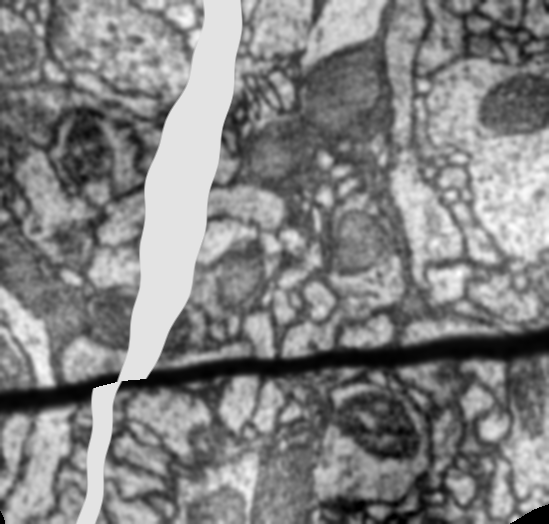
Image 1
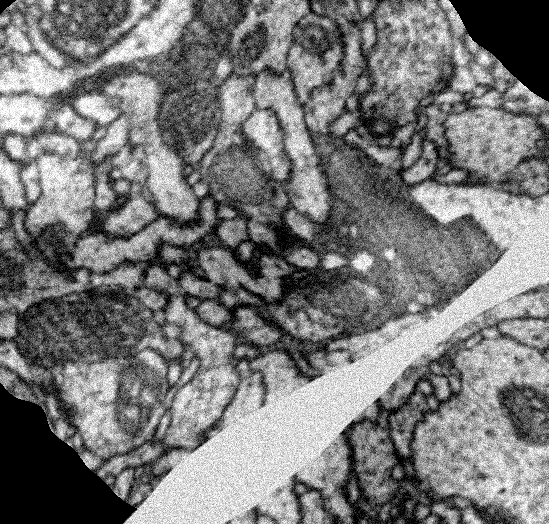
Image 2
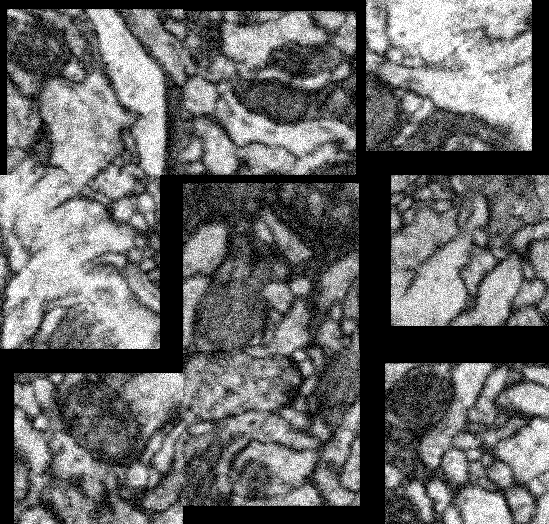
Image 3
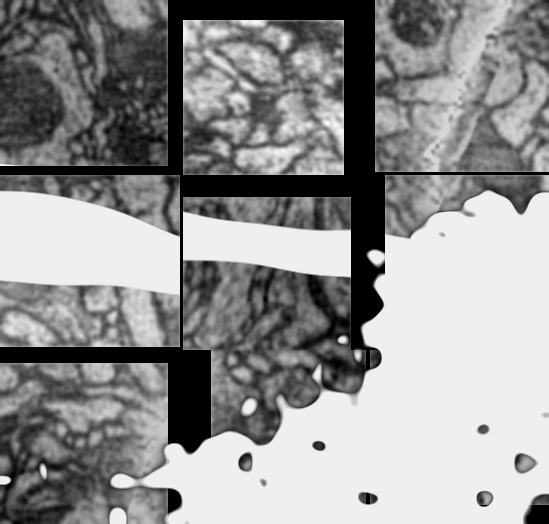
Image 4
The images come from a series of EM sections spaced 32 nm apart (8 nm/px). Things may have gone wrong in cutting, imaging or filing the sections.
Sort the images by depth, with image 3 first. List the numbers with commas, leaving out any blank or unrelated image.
3, 2, 1, 4

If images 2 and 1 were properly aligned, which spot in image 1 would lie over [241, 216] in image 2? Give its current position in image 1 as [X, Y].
[272, 289]

